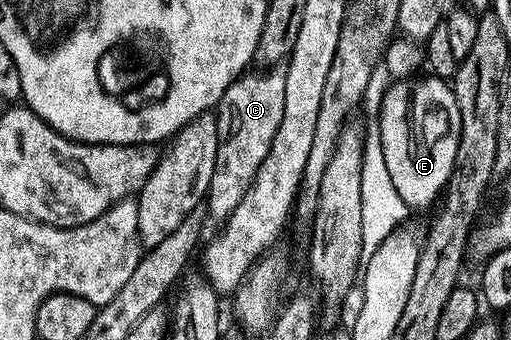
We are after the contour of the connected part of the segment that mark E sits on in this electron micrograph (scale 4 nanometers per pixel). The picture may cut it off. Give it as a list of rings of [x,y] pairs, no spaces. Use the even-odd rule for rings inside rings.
[[[425,77],[392,82],[383,95],[377,120],[389,177],[393,177],[393,185],[409,209],[427,207],[443,195],[455,167],[460,137],[460,109],[454,88],[446,80]]]

